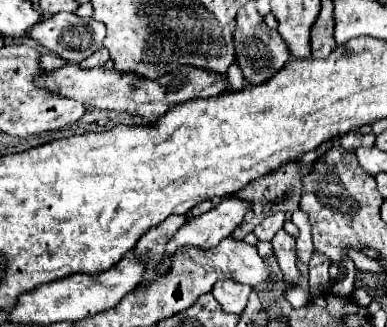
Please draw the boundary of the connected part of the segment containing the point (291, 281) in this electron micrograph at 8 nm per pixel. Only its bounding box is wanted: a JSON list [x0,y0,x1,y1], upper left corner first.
[270,229,300,285]

